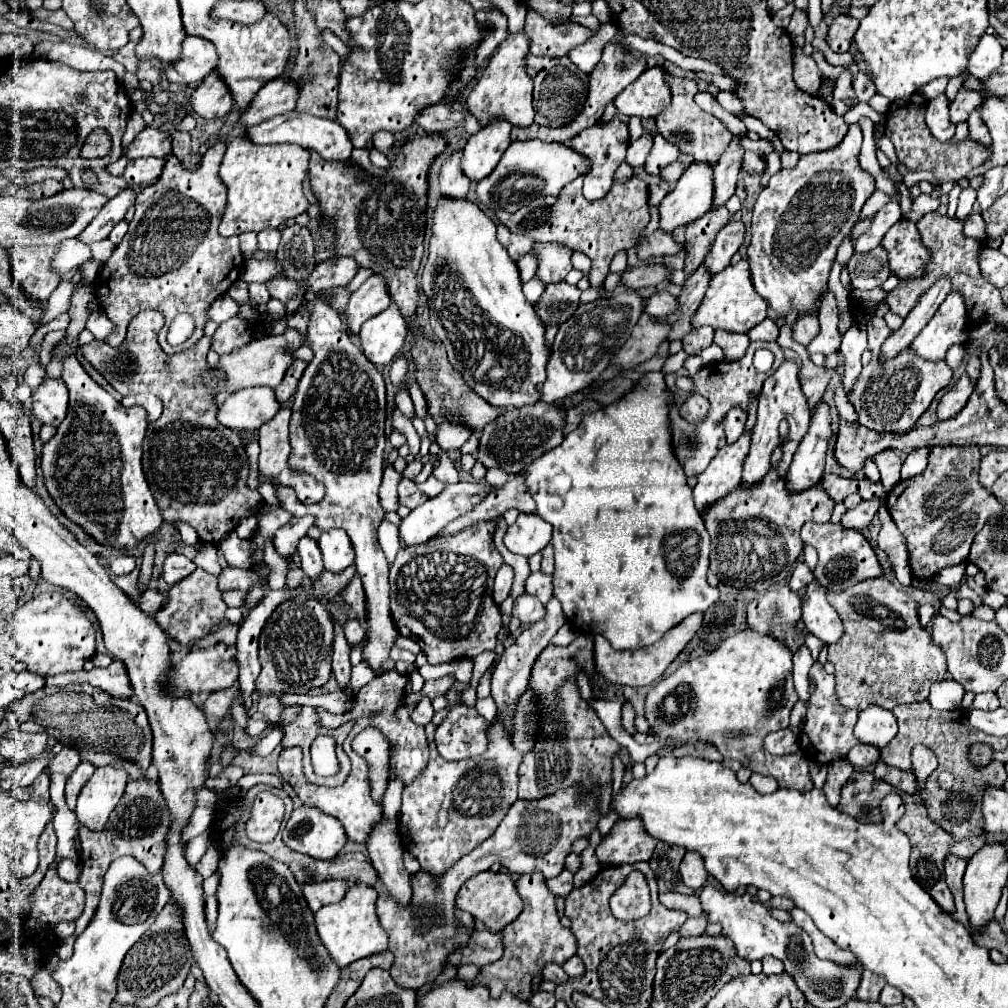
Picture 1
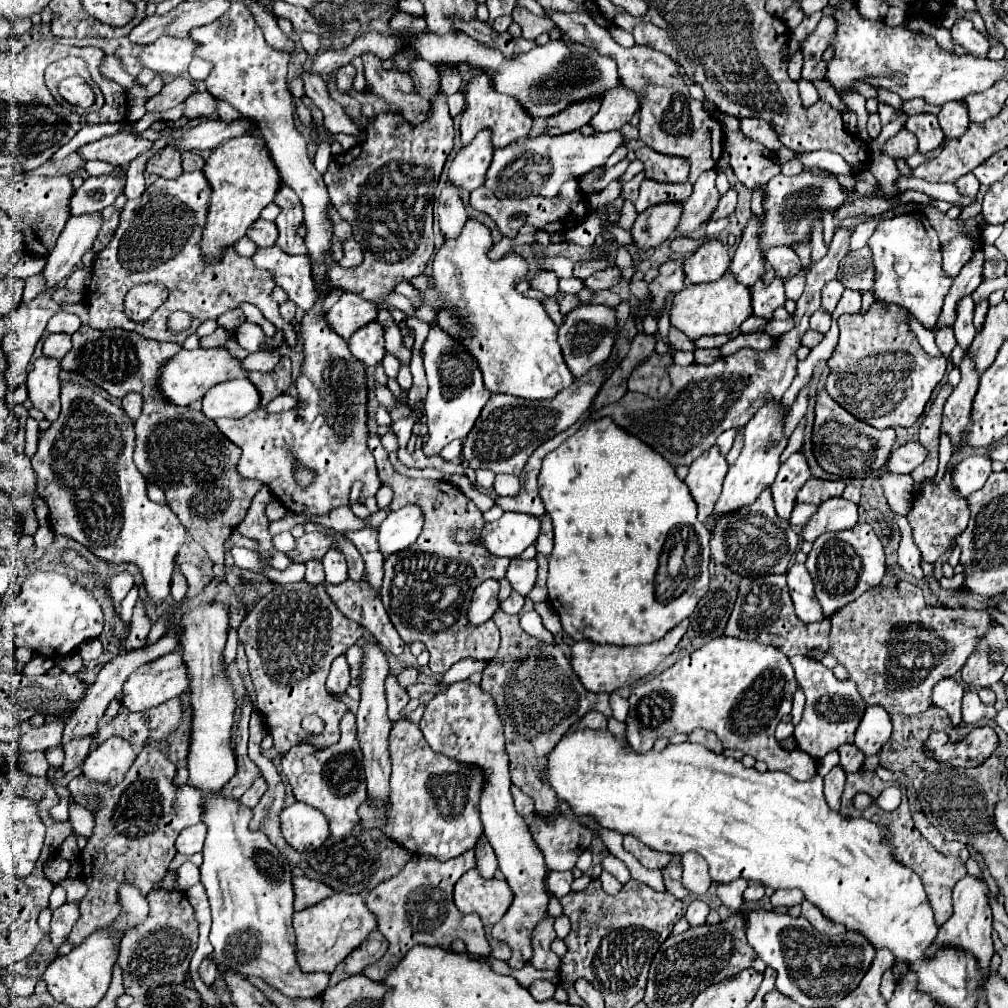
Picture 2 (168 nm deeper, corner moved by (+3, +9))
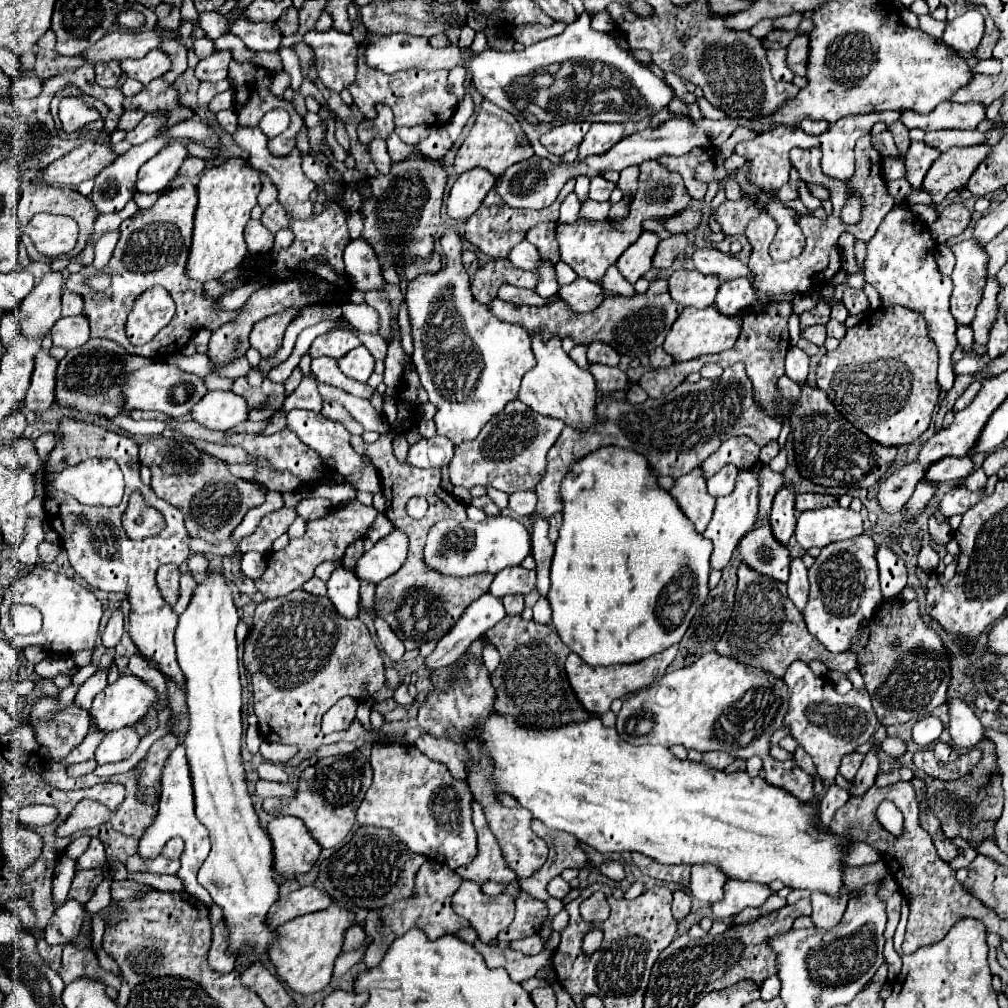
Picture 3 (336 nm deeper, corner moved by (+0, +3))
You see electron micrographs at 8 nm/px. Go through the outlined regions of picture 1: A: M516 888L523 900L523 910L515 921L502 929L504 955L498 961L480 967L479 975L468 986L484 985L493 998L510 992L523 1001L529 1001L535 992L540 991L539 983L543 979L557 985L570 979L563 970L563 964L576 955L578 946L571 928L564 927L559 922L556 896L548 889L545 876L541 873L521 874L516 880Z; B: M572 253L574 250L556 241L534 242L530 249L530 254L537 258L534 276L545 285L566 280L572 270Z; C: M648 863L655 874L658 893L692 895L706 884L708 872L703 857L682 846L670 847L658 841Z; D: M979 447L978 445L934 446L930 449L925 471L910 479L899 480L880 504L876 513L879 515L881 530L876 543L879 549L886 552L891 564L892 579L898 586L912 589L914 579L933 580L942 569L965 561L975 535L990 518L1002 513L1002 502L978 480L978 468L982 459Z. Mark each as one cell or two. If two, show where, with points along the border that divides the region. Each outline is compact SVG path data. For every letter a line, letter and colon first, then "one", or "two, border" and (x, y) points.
A: two, border (562, 966), (556, 963), (548, 964), (541, 973), (544, 978)
B: one
C: two, border (686, 850), (680, 860), (678, 873), (682, 882), (694, 890)
D: two, border (884, 501), (890, 518), (906, 542), (908, 562), (913, 579)

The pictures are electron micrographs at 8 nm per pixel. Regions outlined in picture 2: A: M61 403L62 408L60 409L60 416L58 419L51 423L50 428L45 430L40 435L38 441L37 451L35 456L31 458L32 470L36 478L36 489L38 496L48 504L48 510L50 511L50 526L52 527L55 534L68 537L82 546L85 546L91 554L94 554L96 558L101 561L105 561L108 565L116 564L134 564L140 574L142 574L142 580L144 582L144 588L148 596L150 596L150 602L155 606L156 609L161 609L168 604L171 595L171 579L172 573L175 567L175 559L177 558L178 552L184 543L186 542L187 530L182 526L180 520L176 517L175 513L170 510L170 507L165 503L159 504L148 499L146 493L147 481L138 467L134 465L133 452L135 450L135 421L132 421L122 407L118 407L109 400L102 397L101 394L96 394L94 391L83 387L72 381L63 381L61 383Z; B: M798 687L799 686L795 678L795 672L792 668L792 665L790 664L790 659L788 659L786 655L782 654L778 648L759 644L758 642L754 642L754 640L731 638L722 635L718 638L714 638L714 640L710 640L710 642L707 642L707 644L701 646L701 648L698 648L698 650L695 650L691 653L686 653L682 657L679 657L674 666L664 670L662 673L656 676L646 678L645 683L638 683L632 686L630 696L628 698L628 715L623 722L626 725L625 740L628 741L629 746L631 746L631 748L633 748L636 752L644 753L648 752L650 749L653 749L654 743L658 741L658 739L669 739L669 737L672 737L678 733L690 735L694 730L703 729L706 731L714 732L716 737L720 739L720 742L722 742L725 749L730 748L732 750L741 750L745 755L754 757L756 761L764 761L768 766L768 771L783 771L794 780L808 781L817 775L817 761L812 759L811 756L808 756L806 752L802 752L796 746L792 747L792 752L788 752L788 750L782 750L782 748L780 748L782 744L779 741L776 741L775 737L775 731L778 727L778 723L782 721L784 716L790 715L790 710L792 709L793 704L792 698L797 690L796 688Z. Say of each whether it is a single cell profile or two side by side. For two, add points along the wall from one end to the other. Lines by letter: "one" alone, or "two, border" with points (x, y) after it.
A: one
B: one

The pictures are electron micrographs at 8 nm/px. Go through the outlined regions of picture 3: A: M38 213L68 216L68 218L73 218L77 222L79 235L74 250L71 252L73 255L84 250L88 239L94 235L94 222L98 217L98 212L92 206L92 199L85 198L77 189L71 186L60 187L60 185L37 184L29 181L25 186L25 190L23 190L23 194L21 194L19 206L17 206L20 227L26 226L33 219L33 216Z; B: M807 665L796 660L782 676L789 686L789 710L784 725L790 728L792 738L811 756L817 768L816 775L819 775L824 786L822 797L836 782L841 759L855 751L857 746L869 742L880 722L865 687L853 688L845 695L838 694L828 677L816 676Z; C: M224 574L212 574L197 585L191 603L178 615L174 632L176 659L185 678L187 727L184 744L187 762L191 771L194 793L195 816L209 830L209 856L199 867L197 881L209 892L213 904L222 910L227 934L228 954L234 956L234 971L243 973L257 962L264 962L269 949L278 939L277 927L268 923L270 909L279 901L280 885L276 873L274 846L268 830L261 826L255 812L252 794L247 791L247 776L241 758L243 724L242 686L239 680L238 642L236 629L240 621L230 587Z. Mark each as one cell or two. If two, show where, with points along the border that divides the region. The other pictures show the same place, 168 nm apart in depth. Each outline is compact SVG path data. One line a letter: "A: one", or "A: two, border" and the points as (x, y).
A: one
B: one
C: one

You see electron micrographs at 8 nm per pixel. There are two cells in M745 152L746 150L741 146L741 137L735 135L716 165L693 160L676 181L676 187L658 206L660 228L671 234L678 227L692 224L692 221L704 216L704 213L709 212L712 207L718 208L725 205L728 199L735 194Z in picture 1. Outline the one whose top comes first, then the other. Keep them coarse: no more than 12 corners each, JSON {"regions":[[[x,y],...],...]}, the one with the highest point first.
{"regions":[[[735,135],[714,165],[714,208],[735,194],[745,152]],[[693,160],[658,206],[671,234],[709,212],[713,165]]]}

